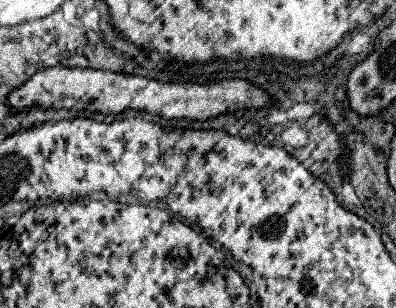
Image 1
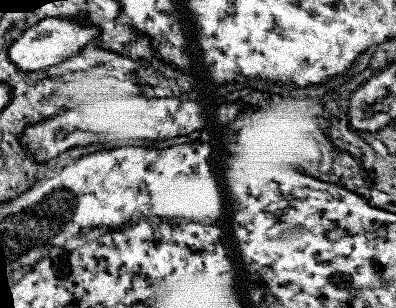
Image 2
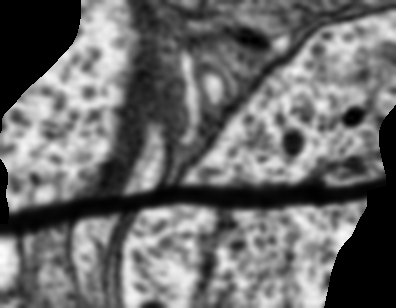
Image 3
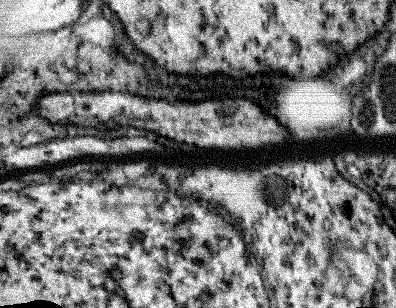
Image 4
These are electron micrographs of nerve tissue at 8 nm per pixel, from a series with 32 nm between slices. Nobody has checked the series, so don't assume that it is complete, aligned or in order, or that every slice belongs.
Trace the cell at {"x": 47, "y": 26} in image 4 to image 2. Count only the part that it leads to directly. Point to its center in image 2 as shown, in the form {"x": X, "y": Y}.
{"x": 52, "y": 40}

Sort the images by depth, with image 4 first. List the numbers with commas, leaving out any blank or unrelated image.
4, 1, 3, 2

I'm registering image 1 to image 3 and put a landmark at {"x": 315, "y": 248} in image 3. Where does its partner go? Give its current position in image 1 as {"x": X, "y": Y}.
{"x": 112, "y": 303}

